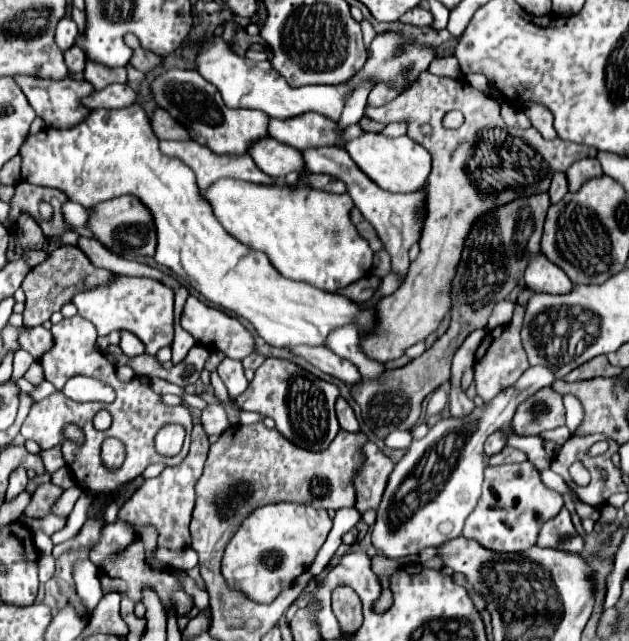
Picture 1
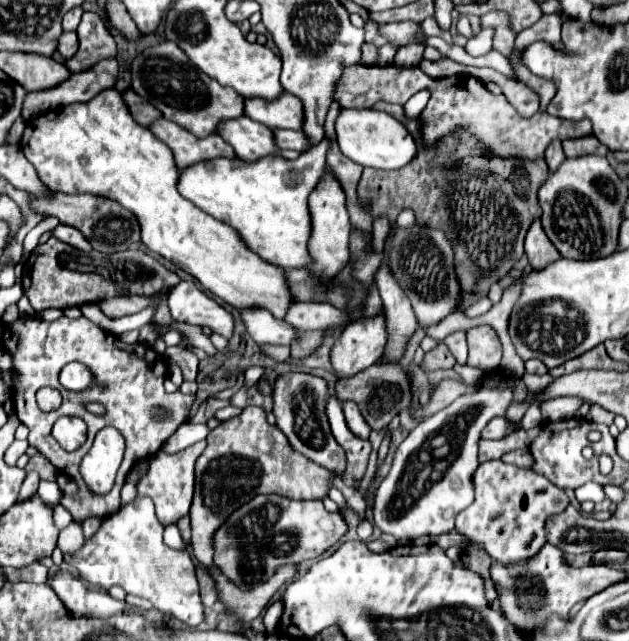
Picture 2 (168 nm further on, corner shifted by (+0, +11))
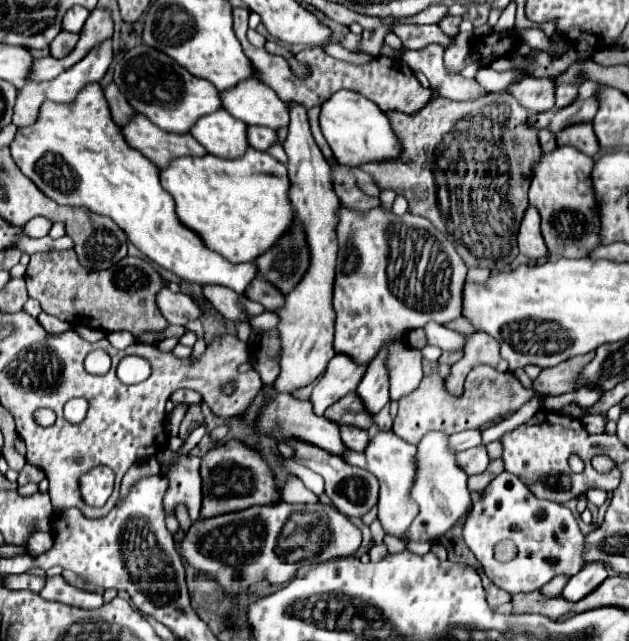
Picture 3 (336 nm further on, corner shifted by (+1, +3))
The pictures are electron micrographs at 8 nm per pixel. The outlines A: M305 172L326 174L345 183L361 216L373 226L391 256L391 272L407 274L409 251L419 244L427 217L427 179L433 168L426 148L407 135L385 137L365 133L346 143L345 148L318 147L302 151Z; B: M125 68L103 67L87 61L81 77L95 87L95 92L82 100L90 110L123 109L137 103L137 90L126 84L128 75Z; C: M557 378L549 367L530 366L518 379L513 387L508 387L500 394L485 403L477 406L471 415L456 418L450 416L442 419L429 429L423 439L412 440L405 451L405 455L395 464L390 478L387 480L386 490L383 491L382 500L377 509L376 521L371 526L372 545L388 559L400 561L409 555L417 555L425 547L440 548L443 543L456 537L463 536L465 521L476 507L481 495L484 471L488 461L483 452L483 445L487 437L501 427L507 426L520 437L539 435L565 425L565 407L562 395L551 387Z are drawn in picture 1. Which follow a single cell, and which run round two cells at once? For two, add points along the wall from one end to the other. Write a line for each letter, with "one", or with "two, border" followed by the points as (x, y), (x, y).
A: two, border (345, 148), (354, 163), (384, 190), (406, 193), (425, 187)
B: two, border (125, 84), (116, 82), (95, 90)
C: two, border (550, 386), (542, 386), (526, 397), (516, 407), (509, 427)

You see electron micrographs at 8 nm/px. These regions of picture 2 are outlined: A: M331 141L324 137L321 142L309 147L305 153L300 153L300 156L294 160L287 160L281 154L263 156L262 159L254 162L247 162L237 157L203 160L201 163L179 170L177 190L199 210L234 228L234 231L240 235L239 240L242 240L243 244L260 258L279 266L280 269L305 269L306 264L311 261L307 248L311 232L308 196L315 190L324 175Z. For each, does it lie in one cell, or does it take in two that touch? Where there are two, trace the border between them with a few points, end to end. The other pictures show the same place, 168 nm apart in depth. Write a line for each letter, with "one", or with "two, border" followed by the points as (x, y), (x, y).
A: one

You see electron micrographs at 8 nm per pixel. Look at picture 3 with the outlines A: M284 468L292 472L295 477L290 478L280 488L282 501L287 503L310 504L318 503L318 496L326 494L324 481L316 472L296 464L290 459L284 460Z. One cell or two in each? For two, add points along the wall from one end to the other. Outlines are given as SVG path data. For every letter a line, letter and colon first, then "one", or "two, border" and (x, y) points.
A: two, border (295, 476), (306, 485), (317, 496)

